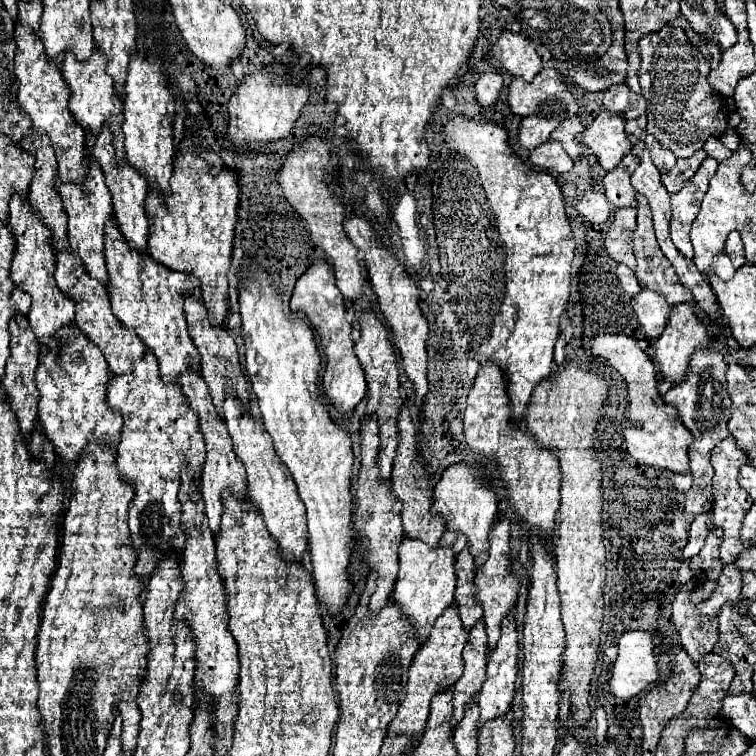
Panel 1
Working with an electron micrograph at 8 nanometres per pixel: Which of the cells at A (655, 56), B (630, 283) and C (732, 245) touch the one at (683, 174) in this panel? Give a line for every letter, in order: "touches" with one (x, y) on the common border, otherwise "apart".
A: touches (691, 155)
B: apart
C: apart

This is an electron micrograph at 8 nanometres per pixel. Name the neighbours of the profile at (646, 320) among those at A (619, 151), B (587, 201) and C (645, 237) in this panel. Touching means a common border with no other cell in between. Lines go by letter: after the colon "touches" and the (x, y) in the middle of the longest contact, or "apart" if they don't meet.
A: apart
B: apart
C: touches (659, 294)

